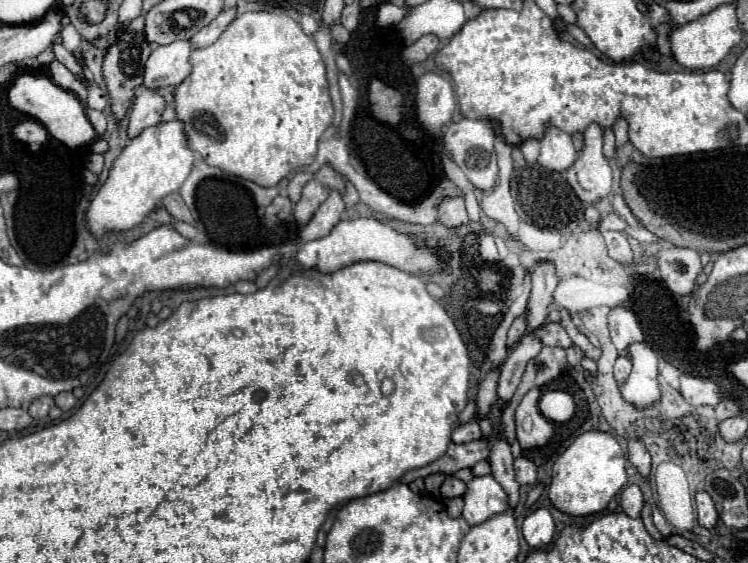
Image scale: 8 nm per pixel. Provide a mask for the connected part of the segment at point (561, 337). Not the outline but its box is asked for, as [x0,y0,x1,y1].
[536,323,572,349]

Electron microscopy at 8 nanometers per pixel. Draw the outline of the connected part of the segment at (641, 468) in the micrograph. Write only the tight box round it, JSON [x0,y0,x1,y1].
[628,439,652,479]

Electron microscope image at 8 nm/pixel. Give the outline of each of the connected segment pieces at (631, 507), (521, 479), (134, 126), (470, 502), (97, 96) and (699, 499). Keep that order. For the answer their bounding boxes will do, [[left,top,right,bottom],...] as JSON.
[[620,485,642,517],[514,457,536,485],[128,89,166,137],[462,475,508,527],[86,83,108,111],[696,491,718,531]]

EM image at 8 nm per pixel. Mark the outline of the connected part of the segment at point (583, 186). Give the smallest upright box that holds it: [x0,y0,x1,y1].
[566,123,612,203]

